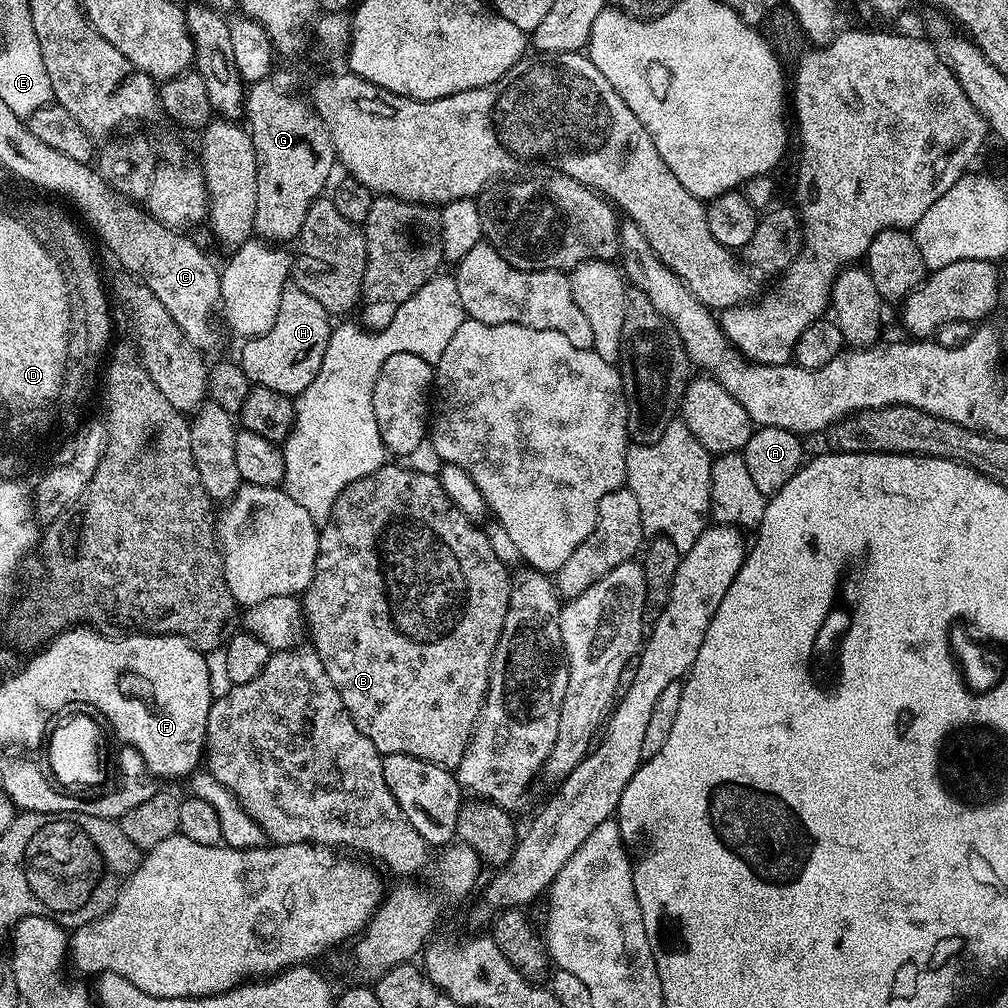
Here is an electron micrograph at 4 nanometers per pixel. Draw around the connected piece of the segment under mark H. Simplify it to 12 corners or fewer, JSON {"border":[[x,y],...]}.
{"border":[[289,286],[274,326],[243,341],[253,385],[295,398],[314,382],[333,327]]}

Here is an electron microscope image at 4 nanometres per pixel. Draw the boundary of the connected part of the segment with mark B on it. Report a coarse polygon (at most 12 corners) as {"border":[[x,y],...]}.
{"border":[[439,475],[334,502],[311,647],[381,752],[454,770],[510,568]]}

